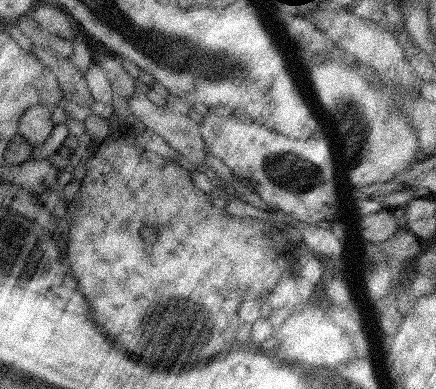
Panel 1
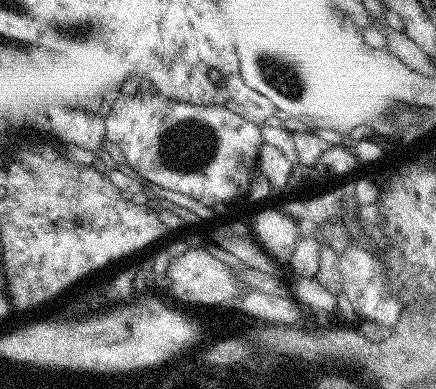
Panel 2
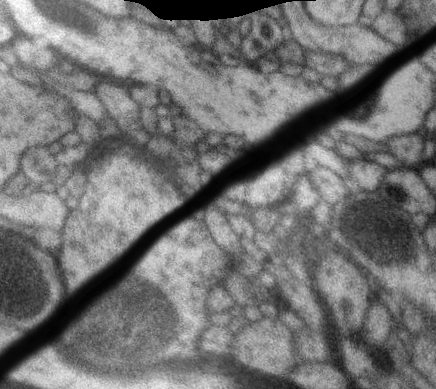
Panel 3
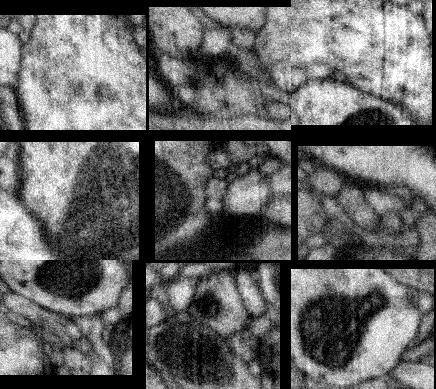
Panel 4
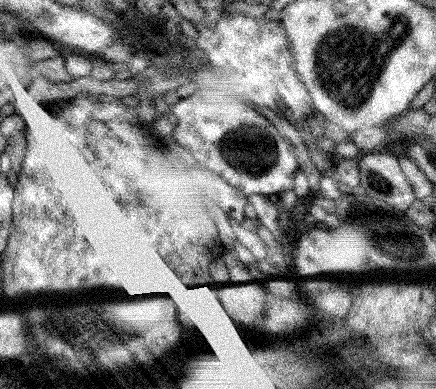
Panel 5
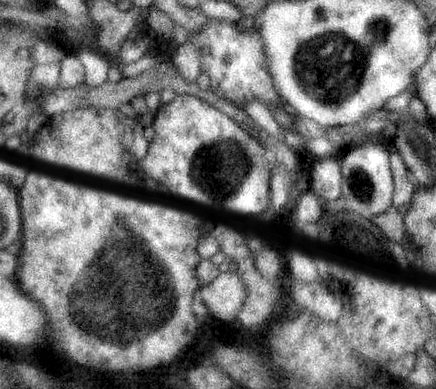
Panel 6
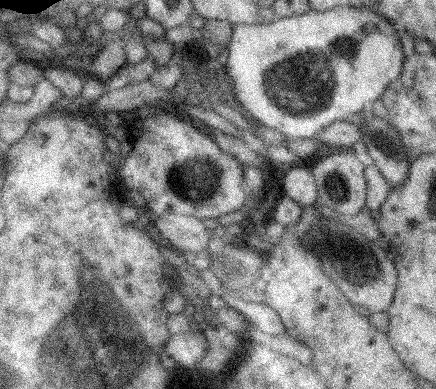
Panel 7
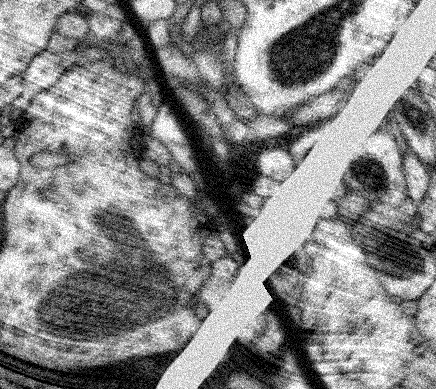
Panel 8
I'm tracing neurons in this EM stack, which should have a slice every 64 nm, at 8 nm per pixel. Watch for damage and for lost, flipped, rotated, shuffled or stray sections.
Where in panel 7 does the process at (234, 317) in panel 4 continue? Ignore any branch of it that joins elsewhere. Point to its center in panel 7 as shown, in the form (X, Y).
(341, 184)

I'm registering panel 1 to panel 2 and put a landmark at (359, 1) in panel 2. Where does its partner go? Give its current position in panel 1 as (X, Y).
(418, 44)

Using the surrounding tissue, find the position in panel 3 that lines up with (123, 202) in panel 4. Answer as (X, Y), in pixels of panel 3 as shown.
(122, 319)

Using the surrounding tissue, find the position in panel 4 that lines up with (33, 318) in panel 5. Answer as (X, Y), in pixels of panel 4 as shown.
(49, 232)

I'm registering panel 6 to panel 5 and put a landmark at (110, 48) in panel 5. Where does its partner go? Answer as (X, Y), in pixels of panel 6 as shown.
(103, 45)

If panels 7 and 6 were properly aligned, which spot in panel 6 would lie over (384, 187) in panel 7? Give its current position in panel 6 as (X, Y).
(409, 179)

